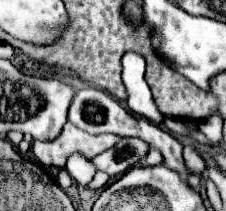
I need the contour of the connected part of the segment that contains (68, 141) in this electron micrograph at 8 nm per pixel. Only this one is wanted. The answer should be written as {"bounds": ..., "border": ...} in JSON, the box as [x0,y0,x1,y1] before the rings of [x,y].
{"bounds":[33,122,121,166],"border":[[[71,122],[65,124],[61,136],[55,142],[33,142],[33,154],[43,166],[65,166],[65,160],[73,152],[83,152],[87,158],[97,156],[101,150],[113,148],[121,138],[111,134],[99,134],[91,136],[79,128],[75,128]]]}

